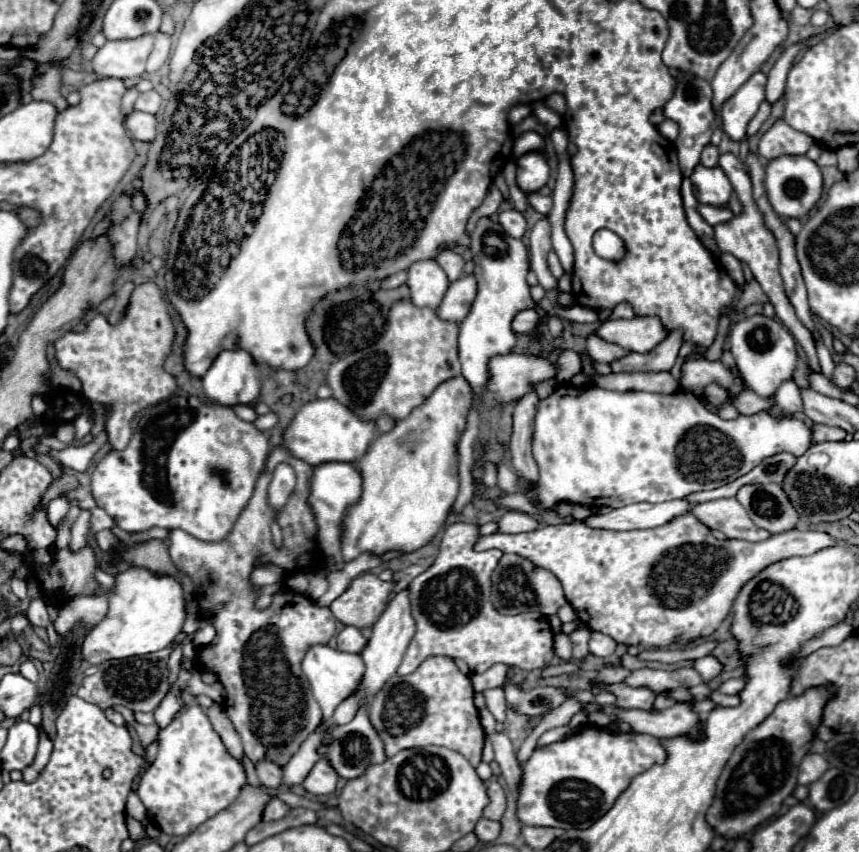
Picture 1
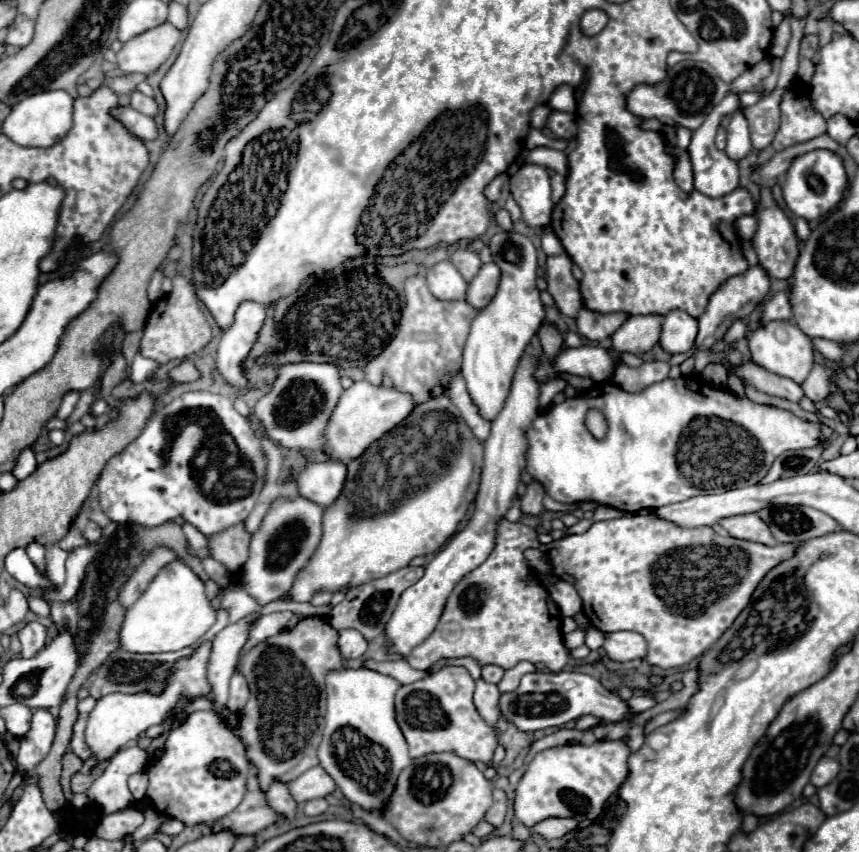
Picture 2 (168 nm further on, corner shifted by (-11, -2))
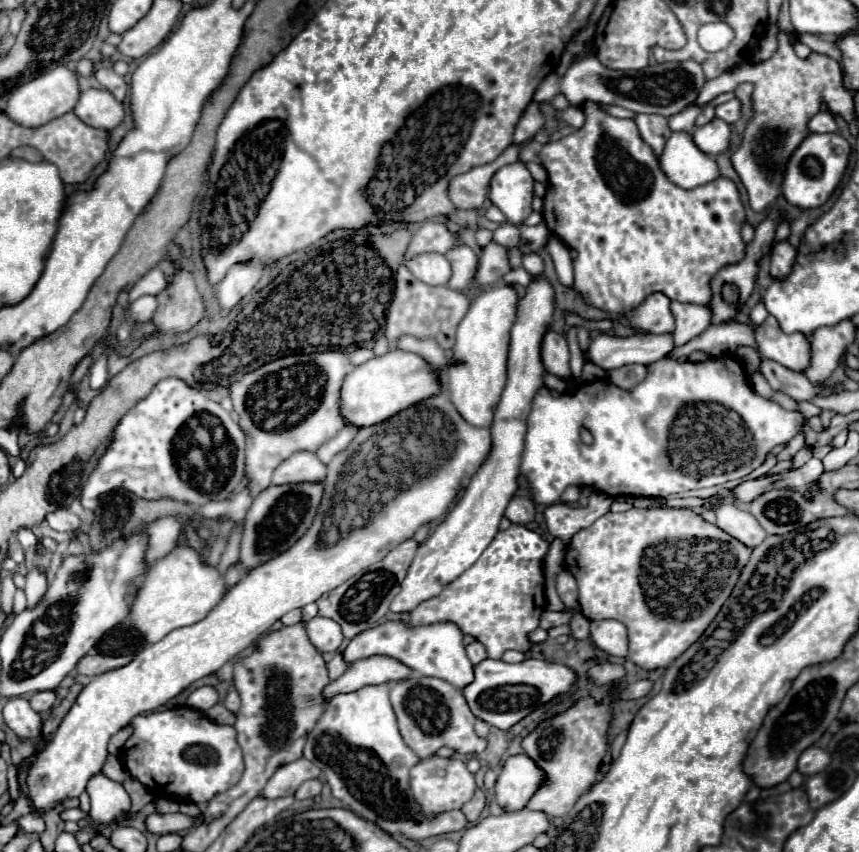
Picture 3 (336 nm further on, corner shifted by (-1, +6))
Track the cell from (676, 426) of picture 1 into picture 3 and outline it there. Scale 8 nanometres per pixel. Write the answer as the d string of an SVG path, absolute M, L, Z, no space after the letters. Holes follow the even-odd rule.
M712 357L694 363L660 359L658 363L648 365L646 379L630 391L602 381L594 387L594 395L584 393L582 389L572 395L562 393L558 397L552 397L548 387L538 391L528 415L526 447L522 455L522 475L528 479L530 493L536 503L558 503L562 491L570 485L592 487L610 497L632 495L652 499L722 485L750 475L766 461L766 455L776 445L788 443L804 431L804 419L798 411L786 411L782 405L760 397L750 387L748 373L736 357ZM582 427L588 427L592 433L592 445L582 443Z

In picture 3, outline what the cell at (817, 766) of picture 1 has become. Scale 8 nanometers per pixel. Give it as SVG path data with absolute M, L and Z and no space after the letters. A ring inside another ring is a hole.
M812 745L800 755L796 769L802 775L816 775L818 771L824 771L828 767L828 763L830 763L830 755L824 749Z

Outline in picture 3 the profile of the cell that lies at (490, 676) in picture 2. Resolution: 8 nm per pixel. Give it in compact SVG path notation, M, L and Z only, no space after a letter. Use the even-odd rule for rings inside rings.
M474 641L474 643L466 645L466 655L468 655L468 659L470 659L472 663L480 663L482 659L488 657L488 655L486 655L486 649L484 649L484 645L482 645L480 641Z

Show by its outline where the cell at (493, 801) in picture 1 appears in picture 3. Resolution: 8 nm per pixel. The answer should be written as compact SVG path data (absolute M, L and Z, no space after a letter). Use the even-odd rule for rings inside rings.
M476 789L474 797L472 797L468 803L464 803L460 811L466 815L466 819L468 819L470 823L474 823L474 821L480 817L480 813L482 813L484 807L486 807L486 797L484 797L484 793L482 793L480 789Z

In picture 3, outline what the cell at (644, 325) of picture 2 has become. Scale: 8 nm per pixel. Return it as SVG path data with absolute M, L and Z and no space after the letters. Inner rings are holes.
M664 293L648 295L640 307L626 315L626 319L648 333L670 333L676 327L670 311L670 299Z

